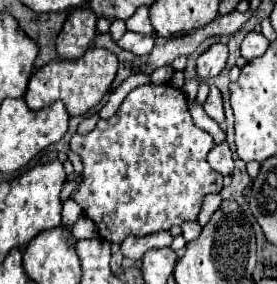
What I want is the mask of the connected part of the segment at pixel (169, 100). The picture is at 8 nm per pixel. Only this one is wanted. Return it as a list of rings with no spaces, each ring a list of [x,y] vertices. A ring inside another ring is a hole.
[[[171,84],[139,86],[129,92],[113,118],[99,120],[85,136],[73,134],[71,150],[81,156],[85,166],[81,188],[73,200],[81,206],[81,212],[97,224],[99,236],[117,244],[127,236],[149,236],[169,230],[171,226],[181,226],[189,220],[195,222],[203,206],[203,198],[207,194],[217,194],[223,188],[223,176],[207,162],[207,154],[213,146],[213,136],[195,126],[183,90],[177,90]]]

